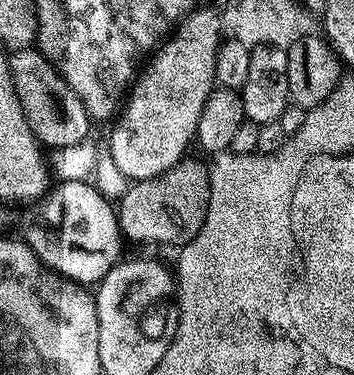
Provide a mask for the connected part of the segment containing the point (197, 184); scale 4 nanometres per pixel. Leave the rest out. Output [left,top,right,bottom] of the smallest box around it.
[118,158,210,244]

